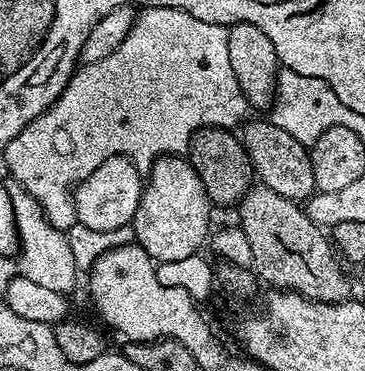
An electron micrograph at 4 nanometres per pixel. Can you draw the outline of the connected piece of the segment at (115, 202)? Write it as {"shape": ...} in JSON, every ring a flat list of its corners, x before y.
{"shape":[[126,156,108,158,74,190,77,223,83,224,90,232,118,232,122,227,130,226,140,204,143,187,143,173,131,160]]}

